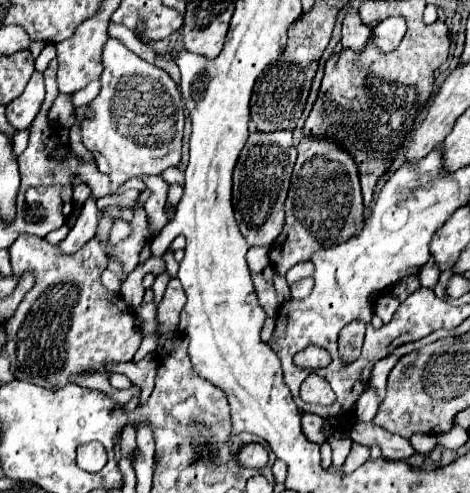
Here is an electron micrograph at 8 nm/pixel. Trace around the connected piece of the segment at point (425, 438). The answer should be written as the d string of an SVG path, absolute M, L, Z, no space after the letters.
M413 434L411 436L411 446L415 448L415 452L429 454L439 446L439 442L437 442L437 436L431 436L431 434Z

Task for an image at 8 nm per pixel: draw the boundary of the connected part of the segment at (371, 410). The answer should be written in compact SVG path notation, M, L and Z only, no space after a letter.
M368 386L368 389L363 392L356 404L355 415L357 419L363 422L372 421L379 404L376 390L372 386Z

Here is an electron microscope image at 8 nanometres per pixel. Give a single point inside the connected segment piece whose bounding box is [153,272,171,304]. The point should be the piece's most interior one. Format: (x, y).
(161, 281)

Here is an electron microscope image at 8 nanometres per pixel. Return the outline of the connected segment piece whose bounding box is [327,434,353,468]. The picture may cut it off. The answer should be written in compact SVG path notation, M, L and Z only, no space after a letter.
M333 434L327 438L327 442L333 448L333 468L341 468L347 454L349 454L349 446L353 444L349 438L335 438Z

